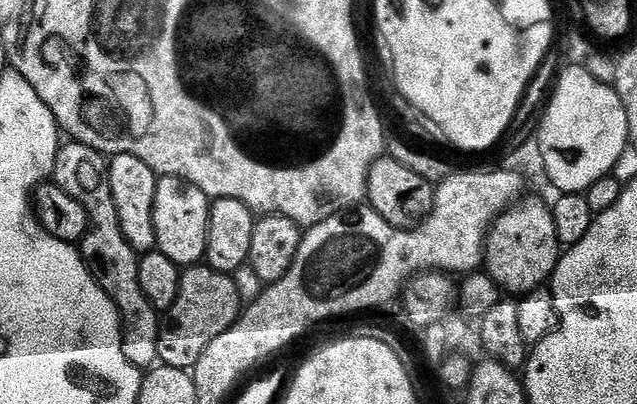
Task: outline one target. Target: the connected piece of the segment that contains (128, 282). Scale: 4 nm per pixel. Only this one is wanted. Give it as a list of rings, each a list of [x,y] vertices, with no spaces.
[[[71,140],[66,144],[59,148],[54,161],[53,180],[88,213],[90,230],[80,242],[82,258],[96,283],[100,283],[102,290],[114,300],[118,314],[122,316],[122,346],[128,363],[149,371],[159,364],[162,323],[159,310],[154,309],[152,303],[148,303],[148,295],[140,291],[139,254],[135,253],[128,239],[124,239],[124,231],[120,231],[120,215],[116,215],[116,203],[112,203],[107,158],[78,141]]]

